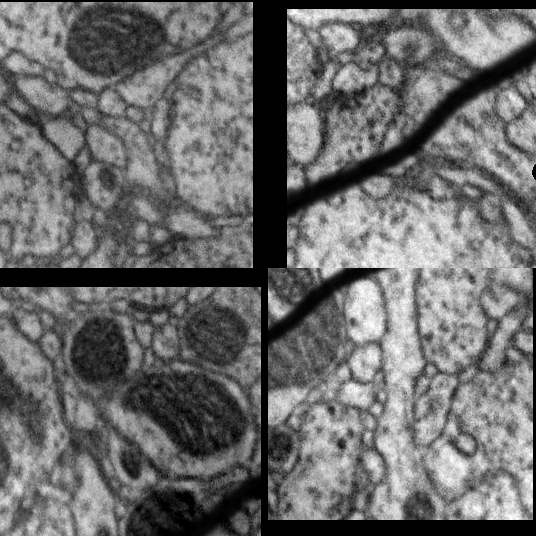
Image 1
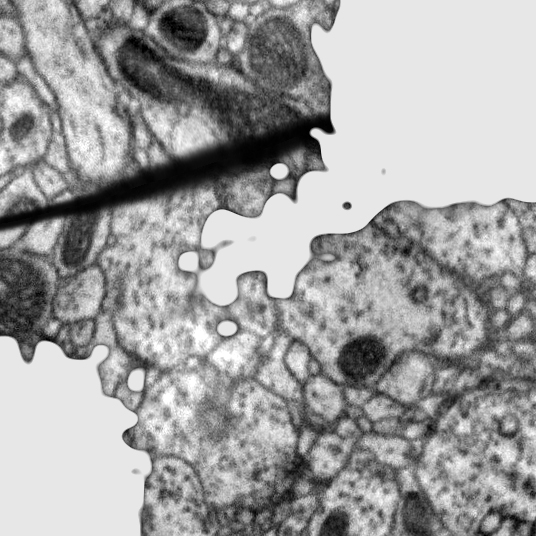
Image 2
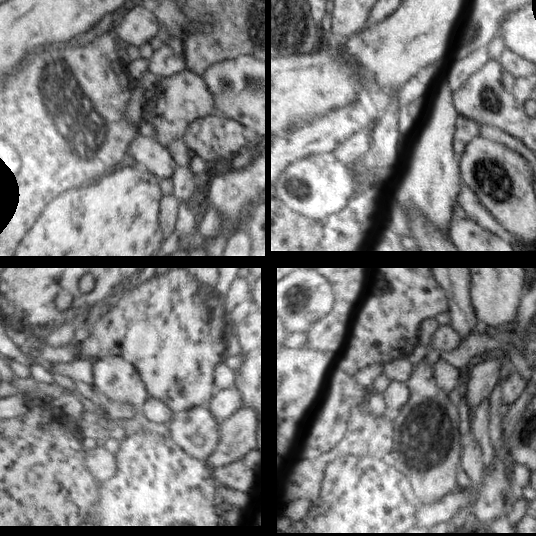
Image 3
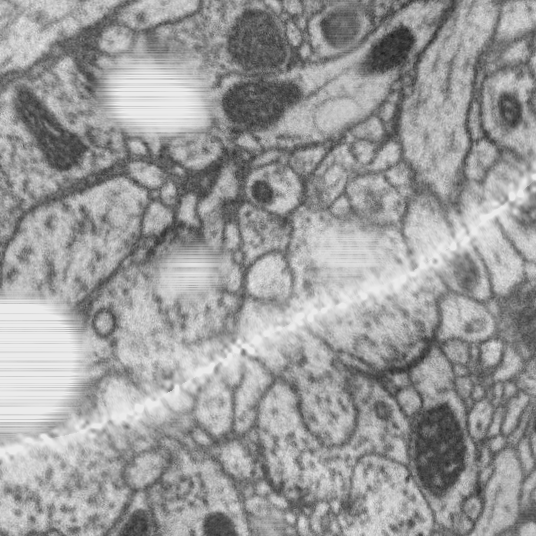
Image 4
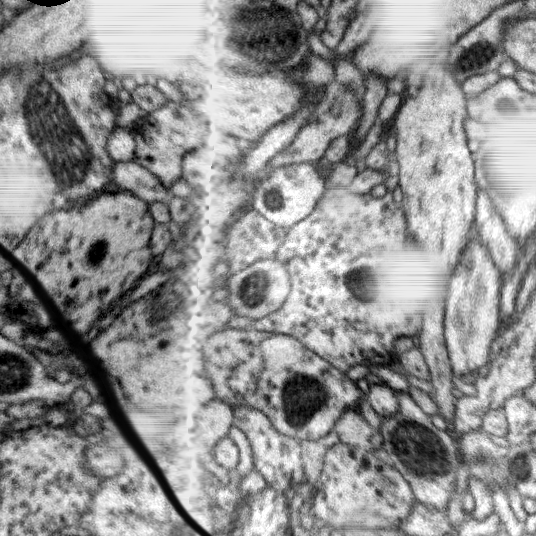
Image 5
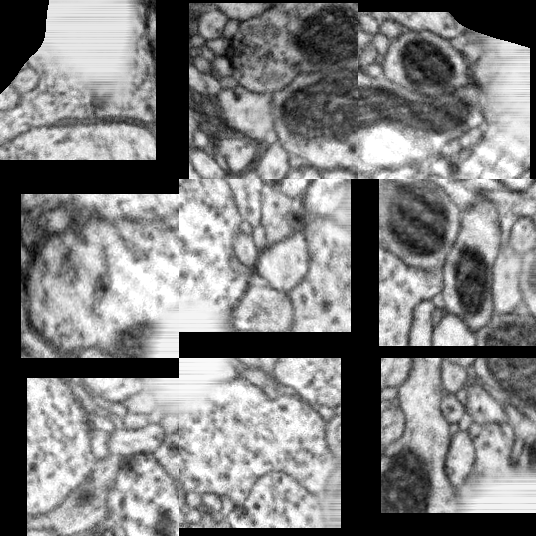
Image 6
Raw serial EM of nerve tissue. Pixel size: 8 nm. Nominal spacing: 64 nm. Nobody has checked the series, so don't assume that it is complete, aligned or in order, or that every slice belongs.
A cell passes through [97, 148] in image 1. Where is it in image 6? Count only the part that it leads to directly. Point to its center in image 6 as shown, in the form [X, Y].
[127, 444]

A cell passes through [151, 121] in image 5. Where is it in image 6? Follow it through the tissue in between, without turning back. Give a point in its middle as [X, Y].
[249, 113]

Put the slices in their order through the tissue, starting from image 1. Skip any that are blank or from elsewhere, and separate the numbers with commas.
1, 6, 2, 4, 3, 5

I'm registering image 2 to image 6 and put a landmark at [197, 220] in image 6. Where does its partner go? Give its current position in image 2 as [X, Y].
[335, 241]

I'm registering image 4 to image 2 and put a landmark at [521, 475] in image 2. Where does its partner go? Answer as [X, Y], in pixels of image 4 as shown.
[24, 492]

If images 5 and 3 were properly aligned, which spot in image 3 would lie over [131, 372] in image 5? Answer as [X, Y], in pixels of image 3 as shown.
[149, 360]

